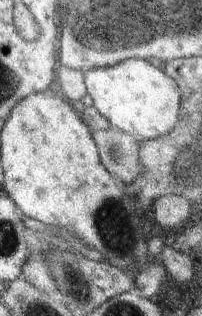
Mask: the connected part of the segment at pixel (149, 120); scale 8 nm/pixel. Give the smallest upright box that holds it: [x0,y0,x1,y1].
[83,60,181,142]

